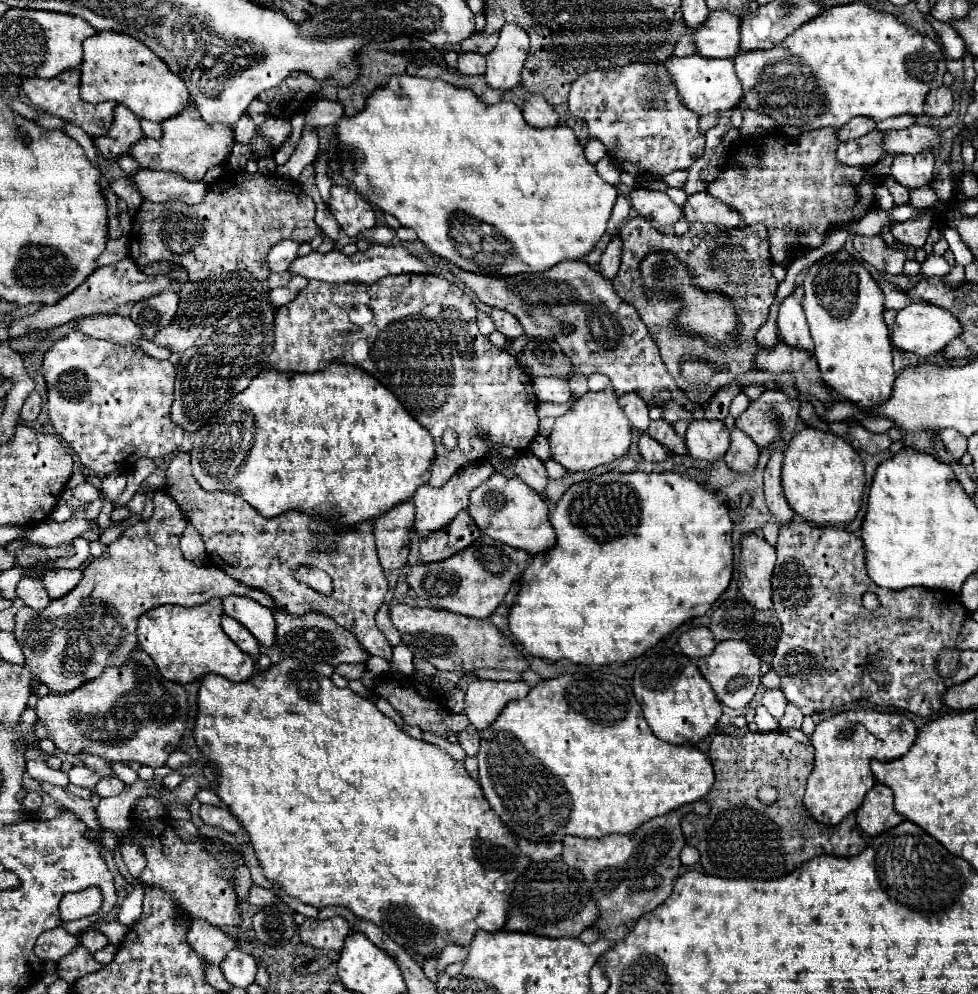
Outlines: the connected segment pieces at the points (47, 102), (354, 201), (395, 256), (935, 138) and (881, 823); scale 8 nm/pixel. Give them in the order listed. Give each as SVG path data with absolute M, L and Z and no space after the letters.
M68 70L62 76L44 80L44 78L30 78L22 82L22 90L24 94L30 98L30 102L42 110L48 112L52 116L58 116L66 122L72 122L76 126L80 126L90 138L98 138L104 136L114 120L114 102L104 102L104 104L88 104L80 98L80 72L78 70Z
M332 186L328 210L350 238L374 228L376 224L372 206L354 188L348 186Z
M370 246L366 252L356 252L354 256L346 256L340 250L332 250L328 254L320 252L310 252L308 256L296 258L290 268L292 274L300 274L306 278L316 278L324 282L364 282L372 284L374 280L390 274L432 274L430 266L412 256L406 248L402 246Z
M912 124L904 130L886 130L882 136L882 150L886 154L918 154L922 150L932 150L940 144L940 130Z
M874 784L856 812L856 822L868 836L878 836L904 822L904 818L894 812L892 792L884 784Z

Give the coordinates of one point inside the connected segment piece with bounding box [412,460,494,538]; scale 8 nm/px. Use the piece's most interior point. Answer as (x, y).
(435, 507)

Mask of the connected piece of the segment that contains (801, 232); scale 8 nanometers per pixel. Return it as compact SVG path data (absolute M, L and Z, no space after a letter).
M822 128L818 132L802 132L796 140L776 132L770 132L764 138L746 140L738 146L734 158L728 160L728 164L722 168L718 180L714 180L708 186L708 194L722 200L724 204L732 206L736 212L740 212L744 224L762 222L770 230L770 248L772 248L772 260L776 264L786 264L790 256L790 248L818 248L828 230L834 224L848 224L852 220L860 220L872 206L874 206L874 186L876 186L876 174L888 172L892 164L892 156L884 156L882 162L874 164L872 168L852 168L842 166L836 162L836 148L838 138L834 128Z

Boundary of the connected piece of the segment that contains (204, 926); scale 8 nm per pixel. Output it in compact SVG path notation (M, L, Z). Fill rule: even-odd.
M206 920L192 922L188 942L204 960L208 960L208 964L216 966L220 966L220 962L226 958L230 950L238 948L238 940L234 936L224 934L220 928L208 924Z

